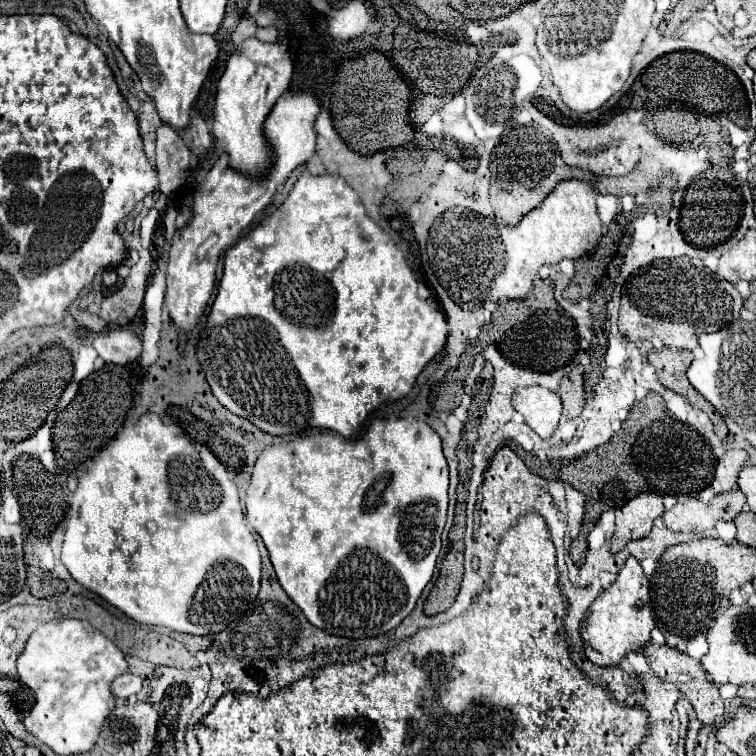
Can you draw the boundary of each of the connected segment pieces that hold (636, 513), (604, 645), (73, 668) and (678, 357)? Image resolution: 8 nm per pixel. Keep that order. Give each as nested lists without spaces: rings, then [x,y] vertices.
[[[640,493],[624,507],[616,509],[616,531],[612,537],[612,555],[622,551],[626,543],[650,535],[652,523],[664,513],[662,497],[656,493]]]
[[[628,557],[624,563],[616,583],[602,591],[600,597],[594,601],[590,607],[586,627],[582,635],[584,641],[584,651],[588,661],[600,667],[614,667],[620,665],[620,661],[626,657],[630,651],[640,651],[644,645],[650,643],[650,631],[654,629],[654,619],[652,611],[648,605],[648,579],[640,569],[640,563],[634,557]]]
[[[64,619],[64,621],[52,621],[40,625],[30,635],[24,653],[18,657],[20,681],[34,693],[34,705],[23,719],[24,726],[58,755],[84,753],[92,749],[92,745],[96,743],[102,731],[104,721],[110,717],[116,705],[116,699],[110,693],[110,683],[126,671],[128,671],[128,663],[124,659],[124,653],[98,629],[94,629],[88,621]]]
[[[652,349],[648,355],[648,361],[656,367],[658,377],[662,381],[662,385],[666,387],[674,387],[672,391],[684,395],[682,391],[678,391],[678,387],[682,387],[682,383],[690,385],[688,377],[686,377],[686,369],[692,363],[692,353],[690,351],[678,351],[678,349]]]

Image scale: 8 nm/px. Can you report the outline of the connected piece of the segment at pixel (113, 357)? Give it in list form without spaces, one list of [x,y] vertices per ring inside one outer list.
[[[116,329],[96,337],[94,349],[106,363],[126,365],[126,363],[132,363],[140,355],[142,345],[140,345],[140,337],[136,337],[132,331]]]

